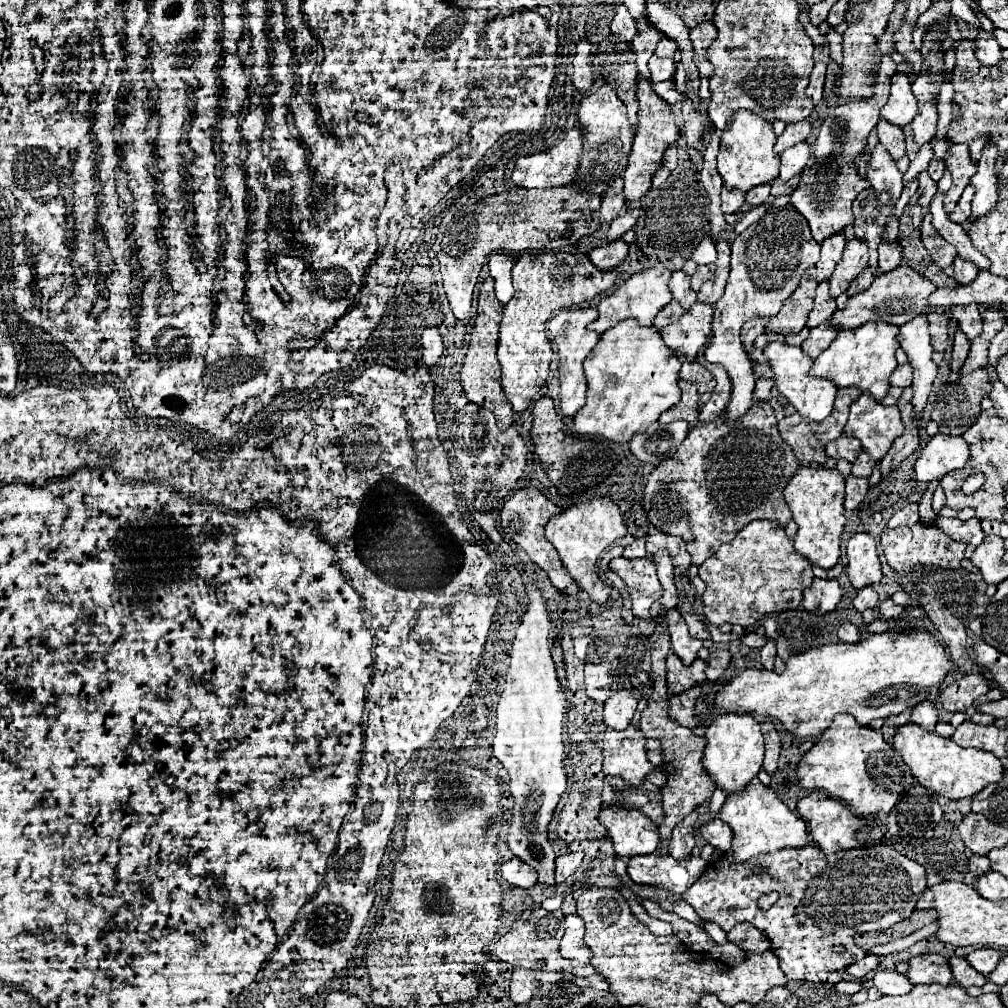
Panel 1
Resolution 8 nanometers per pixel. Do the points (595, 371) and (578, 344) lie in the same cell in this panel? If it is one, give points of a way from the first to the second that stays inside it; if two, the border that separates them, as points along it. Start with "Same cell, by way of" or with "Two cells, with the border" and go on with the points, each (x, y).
Two cells, with the border (573, 417), (580, 408), (584, 407), (587, 400), (587, 380), (583, 363), (592, 351), (592, 348), (598, 344), (601, 335)

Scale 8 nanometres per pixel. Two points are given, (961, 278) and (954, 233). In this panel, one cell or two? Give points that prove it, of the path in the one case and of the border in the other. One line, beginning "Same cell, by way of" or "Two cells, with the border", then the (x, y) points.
Two cells, with the border (957, 255), (964, 257), (966, 260), (973, 261), (973, 263), (976, 264), (976, 266), (978, 266), (978, 268), (981, 271)

